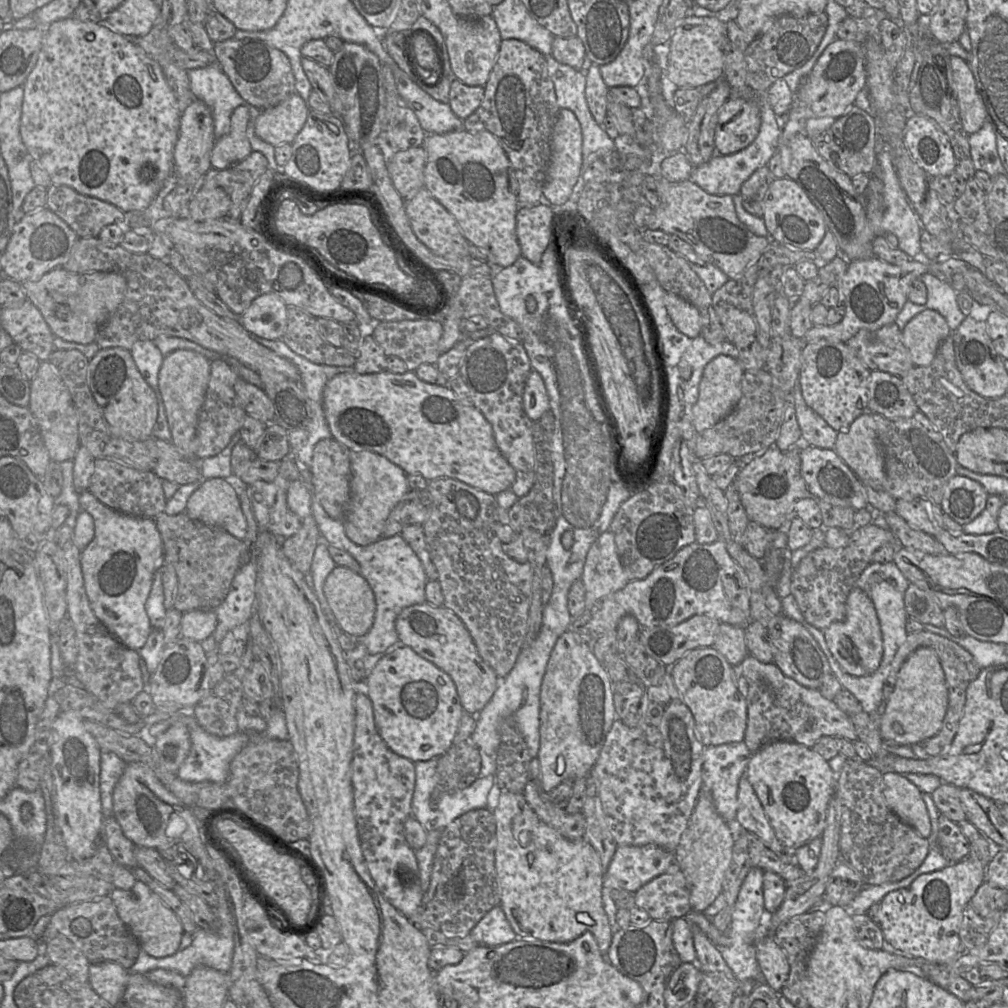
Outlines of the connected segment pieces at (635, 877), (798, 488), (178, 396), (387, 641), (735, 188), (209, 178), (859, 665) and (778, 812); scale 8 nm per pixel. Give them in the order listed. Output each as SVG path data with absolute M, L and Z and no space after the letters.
M657 845L617 846L615 854L604 873L602 890L604 910L609 918L613 930L621 927L619 927L616 923L616 913L618 911L618 907L611 896L611 891L613 889L624 889L633 894L642 885L667 872L672 866L676 866L673 852Z
M776 444L746 463L734 483L749 519L769 530L785 528L795 516L796 503L803 498L815 498L801 473L800 449L780 450Z
M175 350L166 355L158 374L159 393L172 434L172 443L186 456L195 456L191 444L195 437L198 415L205 401L210 379L210 361L192 350Z
M314 495L311 505L312 515L320 530L322 541L353 556L360 565L359 574L368 582L374 593L376 610L373 625L365 635L358 637L358 640L370 655L383 654L399 641L395 621L402 610L427 602L425 586L429 579L423 565L401 535L389 538L381 537L373 544L360 546L347 537L344 522L332 519Z
M751 88L733 89L731 98L754 99L759 103L761 114L761 126L756 139L746 148L728 155L715 154L708 162L696 167L690 180L712 195L737 195L742 184L755 172L755 170L767 166L769 160L778 151L781 144L782 120L776 115L767 101L760 101L761 94L757 94Z
M252 151L245 159L226 169L210 168L199 190L221 187L230 198L230 207L227 215L220 219L240 220L255 183L267 170L266 157L258 151Z
M856 587L851 590L846 600L845 619L833 622L823 634L831 653L846 673L861 677L879 668L883 657L880 622L872 600L863 590Z
M792 741L770 742L751 755L745 774L785 848L794 850L821 837L837 775L820 754Z

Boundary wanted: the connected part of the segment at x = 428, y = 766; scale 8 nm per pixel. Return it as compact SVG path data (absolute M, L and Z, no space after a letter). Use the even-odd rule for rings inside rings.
M433 758L427 761L414 762L415 788L411 801L411 815L427 832L431 830L442 831L449 823L470 810L488 809L488 794L495 784L495 777L490 774L487 777L477 778L465 789L453 793L439 793L439 790L436 790L438 783L437 760L438 758Z

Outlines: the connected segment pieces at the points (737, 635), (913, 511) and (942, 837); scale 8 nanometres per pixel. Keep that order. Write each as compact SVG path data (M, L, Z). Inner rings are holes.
M721 623L713 648L720 652L731 665L741 663L749 655L744 627Z
M925 498L898 500L896 510L911 527L935 536L944 530L941 507Z
M943 814L939 816L937 847L942 856L951 864L964 860L970 849L970 842L963 835L959 824L949 820Z

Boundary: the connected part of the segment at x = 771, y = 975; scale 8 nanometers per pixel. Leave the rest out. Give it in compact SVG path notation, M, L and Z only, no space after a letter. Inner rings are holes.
M771 935L759 939L755 948L762 980L774 991L780 993L790 972L790 965L785 952L776 944Z

